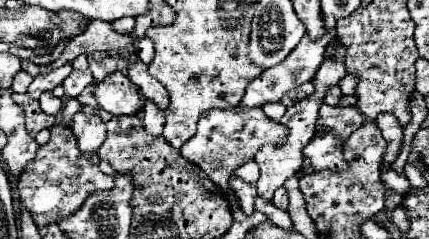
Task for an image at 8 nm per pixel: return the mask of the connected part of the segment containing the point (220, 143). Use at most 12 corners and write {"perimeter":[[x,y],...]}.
{"perimeter":[[261,108],[209,110],[181,156],[221,190],[287,128]]}

